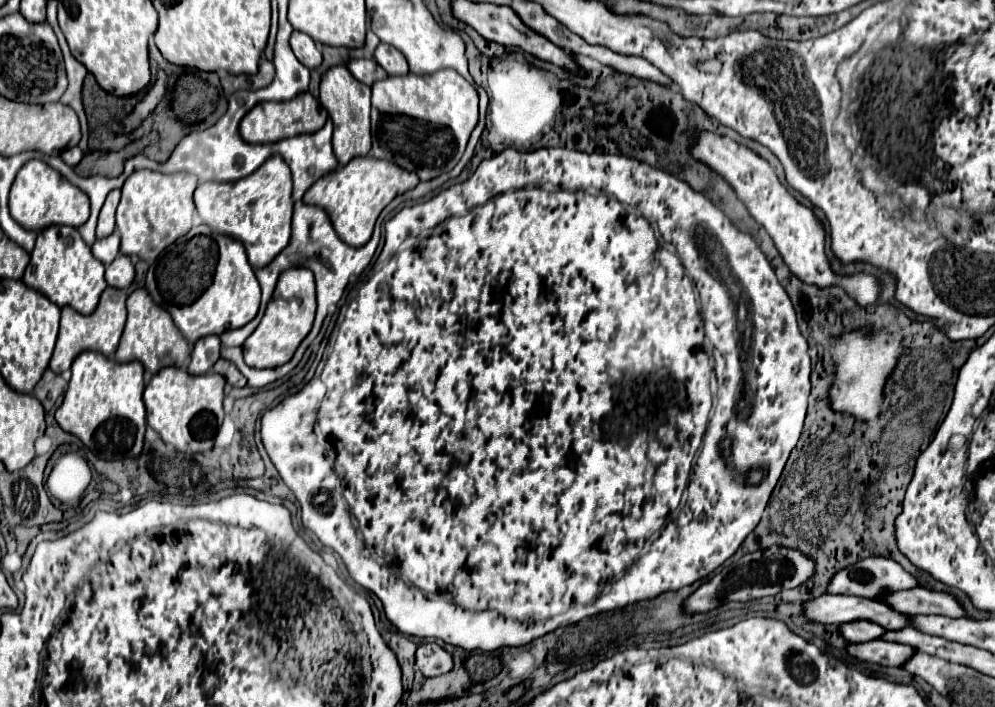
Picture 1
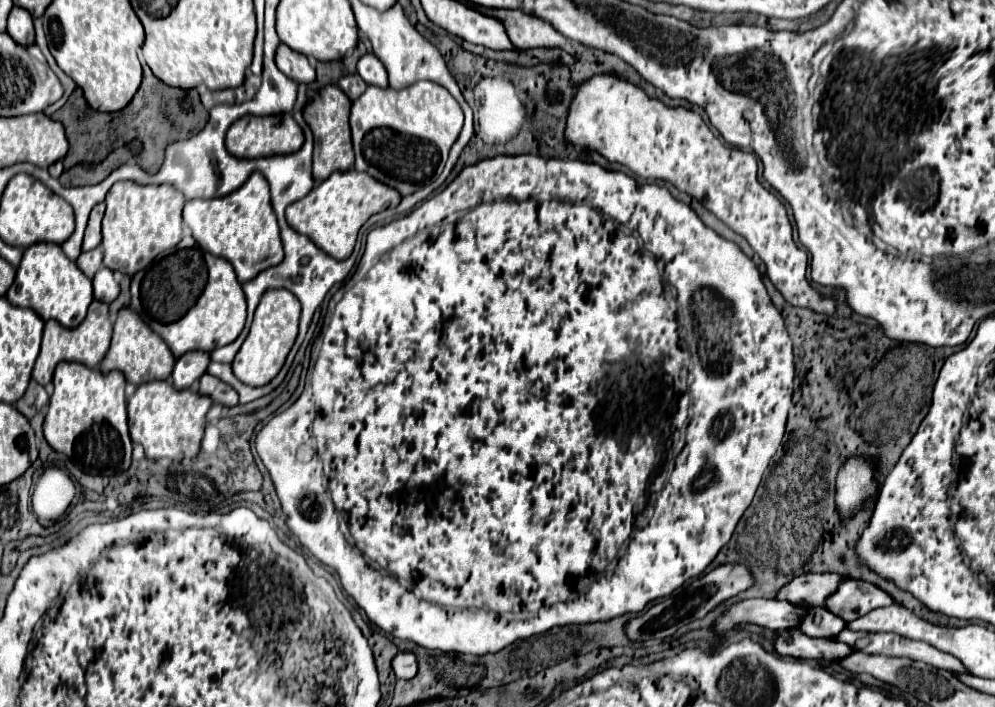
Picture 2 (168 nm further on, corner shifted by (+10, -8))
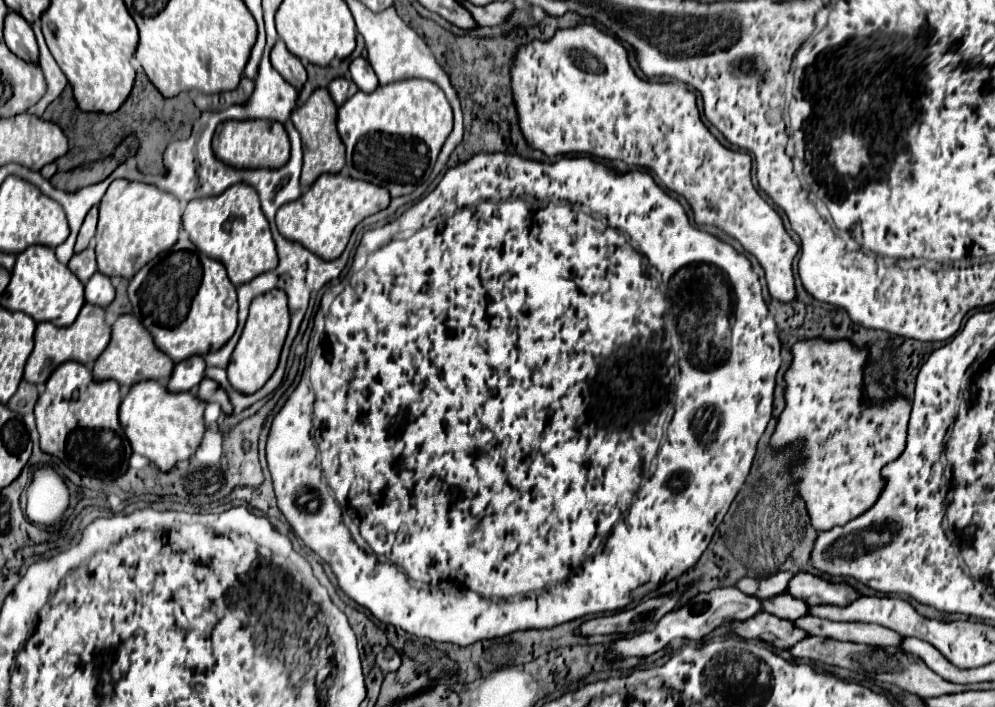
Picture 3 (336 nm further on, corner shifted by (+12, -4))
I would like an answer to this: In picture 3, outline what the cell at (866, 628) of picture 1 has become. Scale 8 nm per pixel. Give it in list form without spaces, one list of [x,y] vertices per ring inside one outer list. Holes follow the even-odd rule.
[[[780,594],[774,598],[762,600],[762,608],[764,608],[764,612],[770,612],[770,614],[774,614],[782,620],[790,620],[790,622],[794,622],[800,616],[810,614],[808,606],[802,600],[796,600],[794,596],[788,596],[788,594]]]

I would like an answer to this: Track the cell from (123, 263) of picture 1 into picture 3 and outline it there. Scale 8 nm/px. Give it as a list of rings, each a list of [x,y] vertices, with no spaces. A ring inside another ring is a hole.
[[[96,272],[86,282],[86,302],[94,306],[108,306],[114,300],[114,286],[112,280],[100,272]]]

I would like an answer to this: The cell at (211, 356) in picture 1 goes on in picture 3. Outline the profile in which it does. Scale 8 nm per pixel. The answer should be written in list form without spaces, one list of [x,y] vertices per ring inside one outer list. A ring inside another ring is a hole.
[[[190,356],[188,360],[182,360],[174,366],[174,372],[168,380],[170,392],[188,392],[200,384],[204,378],[204,358],[202,356]]]

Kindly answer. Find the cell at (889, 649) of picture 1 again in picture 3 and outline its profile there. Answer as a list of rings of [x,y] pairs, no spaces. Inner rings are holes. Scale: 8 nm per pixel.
[[[760,612],[758,616],[754,616],[752,620],[744,620],[744,622],[732,622],[734,630],[738,636],[746,638],[746,640],[762,640],[774,648],[792,648],[792,644],[804,640],[804,636],[808,636],[804,630],[796,628],[794,622],[776,618],[768,612]]]

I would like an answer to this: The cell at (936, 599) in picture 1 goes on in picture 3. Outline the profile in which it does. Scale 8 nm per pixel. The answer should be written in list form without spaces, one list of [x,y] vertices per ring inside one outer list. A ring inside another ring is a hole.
[[[798,572],[788,586],[788,594],[804,600],[806,604],[832,604],[832,606],[848,606],[852,600],[860,598],[860,592],[846,582],[828,582],[822,576]]]

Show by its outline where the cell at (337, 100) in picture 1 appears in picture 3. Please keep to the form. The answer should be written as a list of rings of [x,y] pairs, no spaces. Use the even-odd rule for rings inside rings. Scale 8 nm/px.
[[[318,88],[312,92],[306,104],[298,106],[292,112],[292,122],[296,130],[302,136],[302,148],[304,148],[304,166],[302,166],[302,188],[310,188],[316,178],[324,172],[340,172],[346,164],[346,148],[338,136],[336,130],[336,116],[338,116],[338,106],[334,104],[330,92],[326,88]]]

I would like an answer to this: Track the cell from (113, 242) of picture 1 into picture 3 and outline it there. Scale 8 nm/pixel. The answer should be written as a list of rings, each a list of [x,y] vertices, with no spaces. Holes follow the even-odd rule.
[[[94,240],[90,242],[90,246],[86,250],[82,250],[80,254],[74,254],[72,260],[68,262],[68,268],[86,284],[90,280],[90,276],[96,272],[96,256],[94,256]]]

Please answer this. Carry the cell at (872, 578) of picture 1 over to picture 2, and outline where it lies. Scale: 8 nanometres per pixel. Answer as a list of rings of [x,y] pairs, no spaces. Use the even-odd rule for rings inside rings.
[[[830,572],[826,574],[804,574],[796,576],[792,582],[782,586],[776,594],[776,600],[786,600],[796,606],[822,606],[826,592],[834,592],[834,584],[838,584],[840,576]]]

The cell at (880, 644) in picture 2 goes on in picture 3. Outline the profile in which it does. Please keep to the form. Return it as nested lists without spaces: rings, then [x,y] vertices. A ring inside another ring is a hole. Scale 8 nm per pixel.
[[[804,616],[794,622],[798,628],[806,630],[810,636],[824,636],[842,642],[858,642],[858,644],[872,644],[880,648],[900,648],[904,636],[892,632],[890,628],[878,624],[862,624],[862,622],[830,622],[816,616]]]

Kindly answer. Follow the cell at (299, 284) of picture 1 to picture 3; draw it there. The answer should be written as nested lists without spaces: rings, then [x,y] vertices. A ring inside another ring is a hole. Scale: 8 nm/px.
[[[278,288],[272,292],[260,294],[256,300],[252,300],[244,332],[242,332],[242,336],[232,352],[228,368],[226,368],[228,380],[236,390],[240,390],[244,394],[256,392],[274,374],[284,340],[286,340],[286,334],[288,334],[288,324],[290,324],[288,296],[284,296],[284,292],[280,292]]]

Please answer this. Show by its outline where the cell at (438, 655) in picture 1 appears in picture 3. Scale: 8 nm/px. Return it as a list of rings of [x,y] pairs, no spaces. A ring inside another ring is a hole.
[[[388,646],[388,648],[384,648],[384,652],[380,652],[376,656],[376,662],[378,662],[378,666],[382,668],[384,674],[396,672],[396,668],[400,668],[400,654],[398,654],[396,648]]]

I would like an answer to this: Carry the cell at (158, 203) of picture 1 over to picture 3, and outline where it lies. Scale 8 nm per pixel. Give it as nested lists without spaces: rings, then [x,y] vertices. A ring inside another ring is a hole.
[[[124,178],[114,180],[100,202],[100,220],[96,232],[98,270],[110,278],[132,278],[144,264],[176,244],[180,216],[185,207],[186,204],[176,196],[152,184],[132,182]]]

